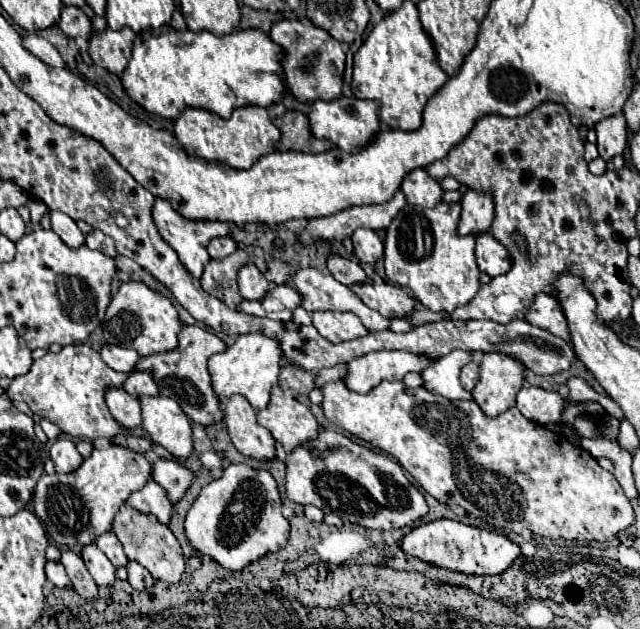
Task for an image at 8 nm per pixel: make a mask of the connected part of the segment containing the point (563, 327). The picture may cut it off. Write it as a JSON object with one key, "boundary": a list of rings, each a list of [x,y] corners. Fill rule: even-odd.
{"boundary":[[[535,294],[533,304],[527,308],[525,320],[529,324],[535,324],[535,326],[555,334],[555,336],[561,336],[565,340],[569,338],[565,316],[563,316],[557,300],[549,294]]]}

